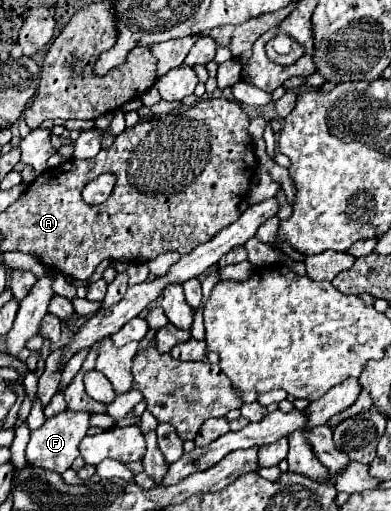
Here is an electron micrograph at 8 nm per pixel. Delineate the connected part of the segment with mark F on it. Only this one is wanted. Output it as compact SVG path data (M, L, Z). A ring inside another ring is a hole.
M65 410L49 420L45 420L45 424L31 432L31 440L27 444L27 460L33 462L35 466L41 466L41 468L47 468L47 470L55 470L55 472L65 472L73 460L79 456L79 442L85 438L87 434L87 428L89 428L89 412L71 412L71 410Z

